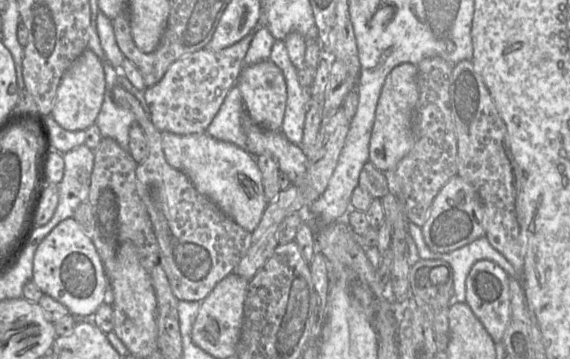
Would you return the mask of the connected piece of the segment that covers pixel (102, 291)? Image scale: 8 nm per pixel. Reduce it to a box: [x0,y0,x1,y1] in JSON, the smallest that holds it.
[32,217,113,315]

